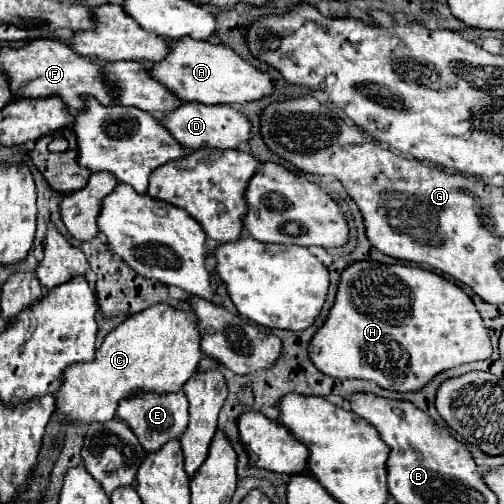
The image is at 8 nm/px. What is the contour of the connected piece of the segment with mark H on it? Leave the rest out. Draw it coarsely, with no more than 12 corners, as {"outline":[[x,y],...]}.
{"outline":[[356,262],[310,342],[332,378],[418,392],[492,358],[454,282]]}

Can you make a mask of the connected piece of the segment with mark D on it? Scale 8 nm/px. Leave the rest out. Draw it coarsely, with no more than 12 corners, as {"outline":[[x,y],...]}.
{"outline":[[184,102],[162,124],[188,150],[236,150],[252,138],[234,106]]}

